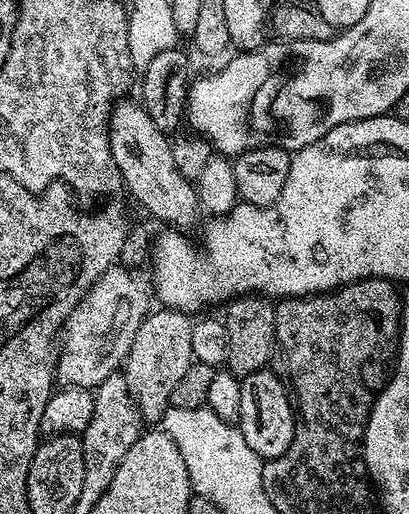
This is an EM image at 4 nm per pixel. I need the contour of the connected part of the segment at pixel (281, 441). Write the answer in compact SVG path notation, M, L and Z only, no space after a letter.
M265 367L241 378L240 419L236 423L244 435L244 443L248 443L248 447L252 447L252 451L256 451L256 455L263 459L284 455L294 434L294 406L286 382L277 372L269 371Z

